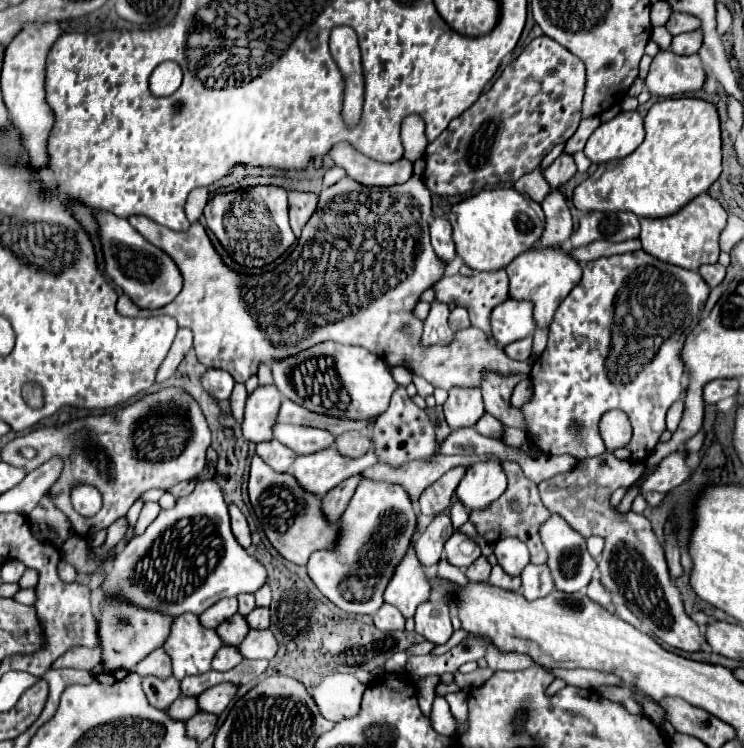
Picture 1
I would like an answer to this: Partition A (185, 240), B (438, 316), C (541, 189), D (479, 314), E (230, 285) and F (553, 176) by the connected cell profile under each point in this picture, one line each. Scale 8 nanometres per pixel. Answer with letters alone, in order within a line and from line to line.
A E
B
C
D
F

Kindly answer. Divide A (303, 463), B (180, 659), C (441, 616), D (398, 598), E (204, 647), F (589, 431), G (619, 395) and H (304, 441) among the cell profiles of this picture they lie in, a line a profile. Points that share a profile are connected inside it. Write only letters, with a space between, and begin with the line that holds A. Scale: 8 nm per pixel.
A
B E
C
D
F G
H

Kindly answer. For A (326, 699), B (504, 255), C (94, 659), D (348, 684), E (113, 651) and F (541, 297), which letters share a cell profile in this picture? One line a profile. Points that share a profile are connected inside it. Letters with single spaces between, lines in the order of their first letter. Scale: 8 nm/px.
A D
B
C
E
F

